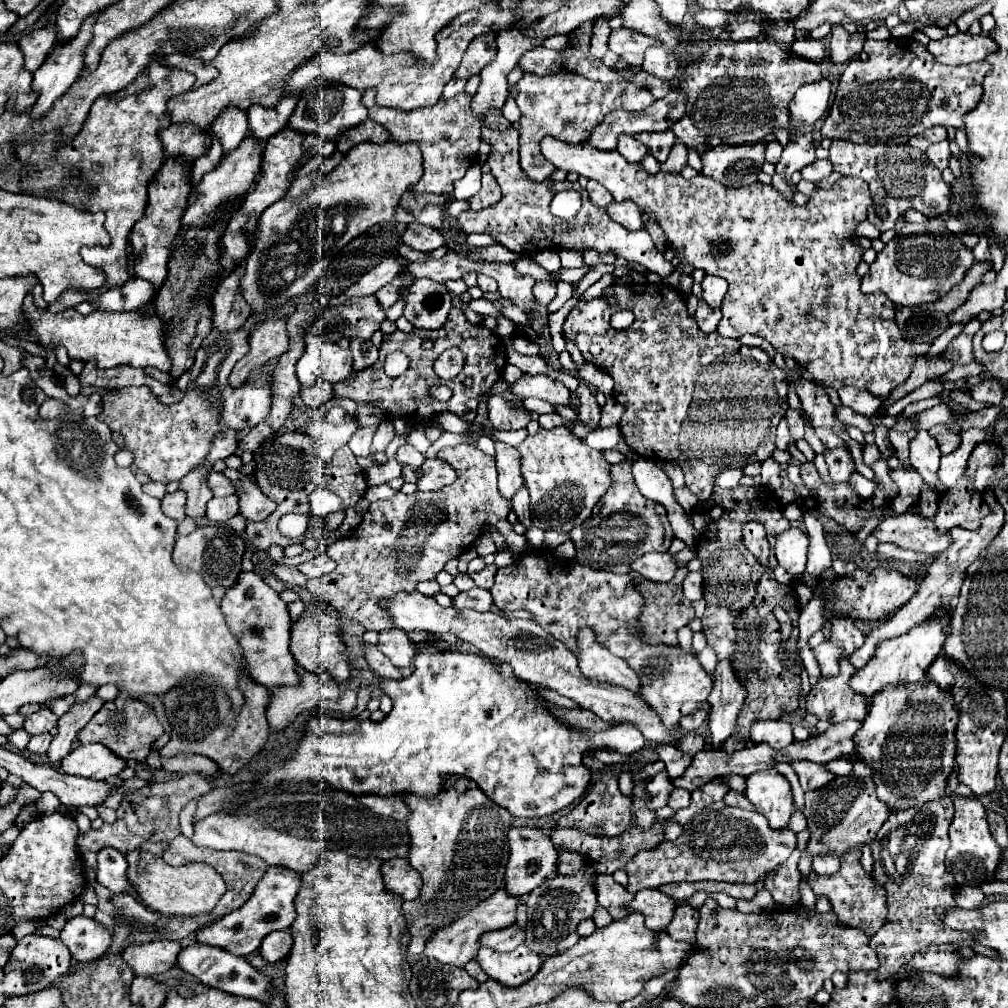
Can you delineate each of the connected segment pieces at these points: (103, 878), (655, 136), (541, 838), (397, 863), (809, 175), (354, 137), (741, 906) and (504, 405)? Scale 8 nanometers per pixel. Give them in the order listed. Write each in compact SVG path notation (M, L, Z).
M102 848L98 852L98 870L96 878L100 884L104 884L112 892L126 892L130 890L130 882L126 878L126 858L116 848Z
M672 130L670 132L642 132L636 136L636 140L646 144L652 150L652 156L660 162L668 158L672 146L676 144L676 136Z
M512 828L508 832L510 854L506 865L506 890L514 896L522 896L540 886L548 876L558 872L558 852L544 830L536 828Z
M392 858L382 864L384 884L390 892L398 894L402 900L414 900L420 894L422 878L404 858Z
M816 160L814 164L810 164L810 166L806 166L806 168L802 170L802 178L804 178L804 180L810 180L810 182L820 182L820 180L826 178L830 172L832 172L832 166L830 166L828 160Z
M368 118L368 120L364 120L364 122L360 122L358 126L352 126L352 128L344 130L344 132L338 136L336 146L338 146L338 150L346 152L346 150L350 150L354 144L364 142L364 140L374 140L376 144L382 144L382 140L386 140L386 136L390 136L390 132L388 132L384 126L380 126L378 122L374 122L374 120Z
M758 890L758 894L752 900L737 900L737 910L746 914L760 913L774 910L774 908L776 908L776 904L774 904L768 890Z
M504 396L488 398L488 418L498 430L520 430L530 422L530 412L524 408L514 408Z

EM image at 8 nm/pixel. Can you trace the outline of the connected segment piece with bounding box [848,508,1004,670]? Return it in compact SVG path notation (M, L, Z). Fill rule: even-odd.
M998 508L998 510L990 510L990 514L986 518L982 518L982 524L978 530L970 531L962 528L955 527L950 531L953 538L952 546L942 552L928 568L928 576L924 576L924 580L920 582L920 590L918 590L918 596L914 596L914 600L910 600L910 604L906 604L906 608L900 608L894 616L890 616L890 620L886 624L878 624L878 628L874 628L866 642L848 658L850 664L858 670L866 664L866 660L870 660L870 656L874 654L874 648L878 642L882 640L888 640L888 638L894 638L894 636L900 636L902 632L906 632L910 626L914 624L922 624L922 620L926 620L926 616L930 616L930 610L936 608L936 604L950 604L958 592L960 592L960 586L962 582L966 580L966 570L968 566L978 558L980 550L984 550L990 540L1000 532L1002 528L1002 520L1004 520L1004 512Z

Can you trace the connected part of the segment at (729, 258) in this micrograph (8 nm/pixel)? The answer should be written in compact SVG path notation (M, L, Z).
M546 136L540 142L540 150L556 168L598 180L612 192L614 200L634 200L650 220L662 226L670 246L682 262L730 282L720 306L722 319L718 332L722 336L740 338L744 334L756 334L766 338L780 354L794 358L804 370L808 370L814 382L824 384L824 388L840 390L842 386L856 386L886 398L910 376L914 360L922 348L900 336L894 320L896 306L882 292L880 296L864 294L860 290L862 278L856 274L856 266L862 262L862 248L848 238L854 236L856 224L866 220L866 212L872 206L868 184L862 178L840 178L828 190L816 188L808 206L796 206L788 204L774 186L762 182L742 188L726 188L702 174L692 180L665 172L652 176L644 172L640 164L626 162L616 150L598 150L590 146L590 142L568 144Z

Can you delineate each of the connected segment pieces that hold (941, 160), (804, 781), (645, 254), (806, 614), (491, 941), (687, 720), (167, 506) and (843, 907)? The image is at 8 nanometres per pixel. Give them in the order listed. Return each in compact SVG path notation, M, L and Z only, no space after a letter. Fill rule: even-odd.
M942 140L942 142L938 142L938 144L932 144L932 146L926 150L926 156L928 156L928 160L930 160L936 168L944 170L944 168L948 166L948 160L950 160L950 144L948 144L948 140Z
M792 762L792 768L798 774L804 792L824 788L836 778L836 774L826 770L826 766L820 766L820 764L814 764L814 762Z
M482 128L482 140L492 144L488 166L502 188L502 200L494 208L486 208L480 212L470 212L470 210L462 212L458 216L462 232L466 232L466 234L486 232L486 234L494 236L494 240L498 244L502 244L514 252L522 252L522 254L534 254L536 250L552 248L552 246L570 246L570 248L580 248L580 250L588 246L588 248L596 248L600 252L614 250L620 258L638 262L638 264L646 266L650 272L658 274L660 278L668 278L674 272L674 266L668 260L664 260L662 252L654 246L654 242L646 230L630 232L630 230L622 228L620 224L614 224L614 220L610 220L602 208L598 208L590 202L586 190L584 190L582 208L574 220L566 222L566 220L552 216L548 206L550 206L554 192L572 188L572 184L556 182L550 178L544 182L532 182L520 168L518 136L520 134L514 128L510 128L510 132L490 132L488 128Z
M810 600L802 612L800 612L800 620L798 620L798 628L800 628L800 638L798 638L798 648L808 644L808 638L822 630L824 620L822 620L822 604L818 604L818 600Z
M512 924L512 928L506 928L506 930L486 932L486 936L480 938L482 948L492 948L496 952L510 952L522 942L524 942L524 932L518 930L516 924Z
M698 710L698 712L680 718L680 726L682 726L686 732L696 732L696 730L704 724L704 720L706 720L706 712L704 712L704 710ZM698 712L704 714L704 716L698 716Z
M182 490L174 492L174 494L166 494L162 498L162 510L166 516L174 518L174 520L184 520L184 504L186 504L186 494Z
M854 848L846 854L840 856L840 870L836 874L826 874L826 876L818 876L814 872L810 872L810 878L808 878L808 884L812 886L814 894L820 896L828 896L830 902L832 902L832 910L838 914L838 918L842 920L842 924L848 924L848 926L856 926L856 928L862 928L868 936L876 934L888 920L888 896L886 896L886 890L876 884L862 868L860 864L860 856L862 856L862 850L860 848Z

